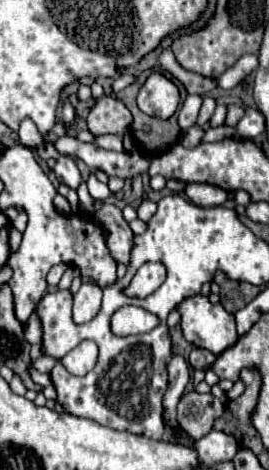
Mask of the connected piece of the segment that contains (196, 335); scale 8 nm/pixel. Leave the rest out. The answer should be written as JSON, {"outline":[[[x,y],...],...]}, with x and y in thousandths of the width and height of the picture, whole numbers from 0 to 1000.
{"outline":[[[743,626],[691,634],[662,660],[677,668],[684,719],[788,753],[810,753],[810,694],[877,694],[862,668],[818,647],[781,647],[781,638]]]}

